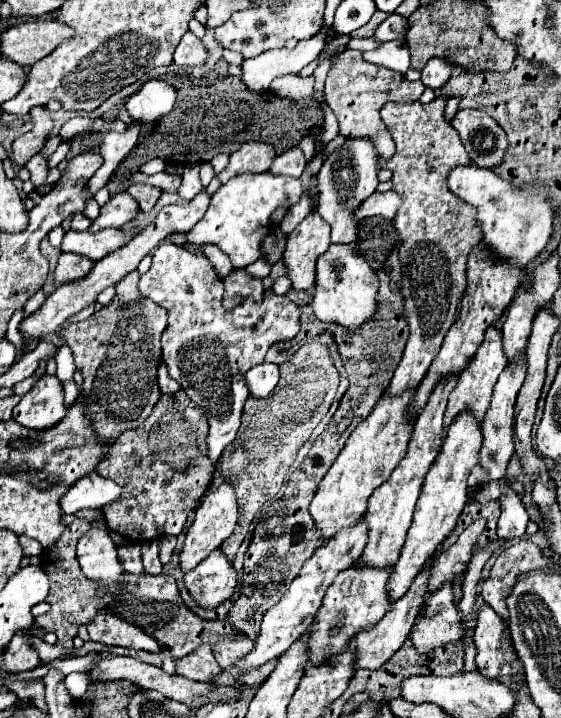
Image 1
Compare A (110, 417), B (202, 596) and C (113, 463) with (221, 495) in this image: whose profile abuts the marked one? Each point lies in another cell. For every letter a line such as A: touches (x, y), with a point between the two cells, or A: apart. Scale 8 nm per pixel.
A: apart
B: touches (202, 560)
C: touches (197, 505)

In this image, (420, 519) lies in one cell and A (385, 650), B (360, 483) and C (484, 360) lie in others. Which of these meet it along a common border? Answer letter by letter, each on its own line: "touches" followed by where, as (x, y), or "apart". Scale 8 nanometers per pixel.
A: touches (411, 584)
B: apart
C: touches (460, 414)

